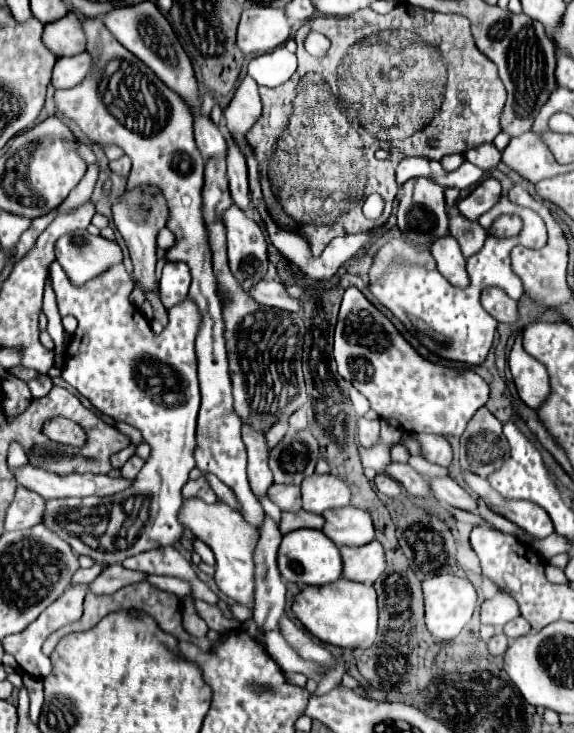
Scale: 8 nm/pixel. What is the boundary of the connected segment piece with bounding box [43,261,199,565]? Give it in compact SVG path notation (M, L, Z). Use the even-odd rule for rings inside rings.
M57 261L49 267L53 289L57 295L57 305L61 317L73 315L79 321L77 331L73 333L73 341L69 349L75 349L73 357L65 359L65 367L61 377L75 387L83 397L87 397L101 413L107 413L115 421L125 422L140 430L144 441L151 445L151 459L145 461L133 485L125 491L107 495L107 497L87 497L87 499L49 499L45 501L43 525L57 533L63 541L71 545L77 555L87 555L97 563L123 563L127 557L159 549L173 547L181 541L185 527L179 521L179 511L183 505L181 487L187 483L189 471L195 467L195 429L197 429L197 413L199 413L199 379L195 369L195 329L199 329L199 311L191 301L181 301L175 309L169 311L169 323L163 333L153 333L149 321L141 311L131 305L129 295L135 287L131 275L127 273L123 263L111 265L107 271L97 275L95 279L73 285L59 267ZM117 525L121 533L107 533L107 529Z

